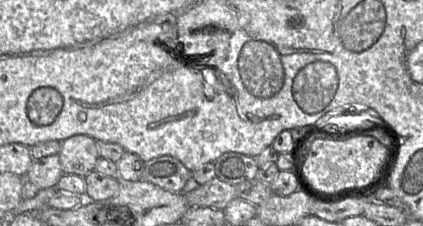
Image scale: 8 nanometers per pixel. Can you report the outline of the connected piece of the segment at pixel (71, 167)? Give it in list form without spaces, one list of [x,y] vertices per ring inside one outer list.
[[[74,135],[62,141],[58,156],[63,174],[83,177],[95,170],[100,157],[96,140],[88,135]]]

